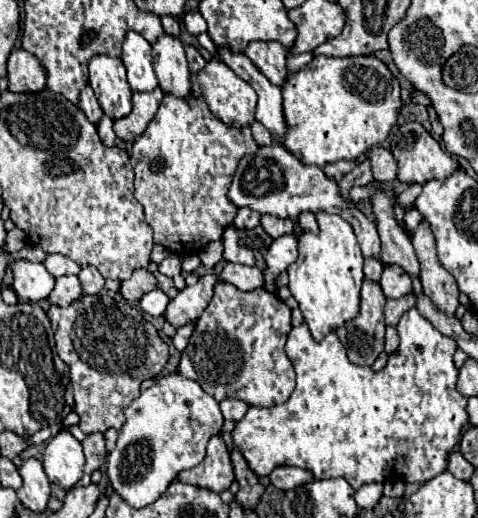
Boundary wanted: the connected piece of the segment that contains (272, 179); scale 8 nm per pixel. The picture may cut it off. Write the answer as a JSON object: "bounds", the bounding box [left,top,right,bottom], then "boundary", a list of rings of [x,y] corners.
{"bounds":[228,145,380,257],"boundary":[[[280,145],[258,147],[254,155],[246,155],[240,159],[238,169],[234,173],[234,181],[228,191],[228,199],[236,207],[250,207],[262,215],[270,213],[282,219],[286,217],[296,219],[302,211],[338,213],[354,227],[354,233],[358,237],[364,257],[380,257],[380,237],[378,237],[376,225],[364,213],[360,213],[354,205],[350,207],[338,195],[338,185],[332,179],[328,179],[320,167],[316,165],[304,167],[290,151],[286,151]]]}

